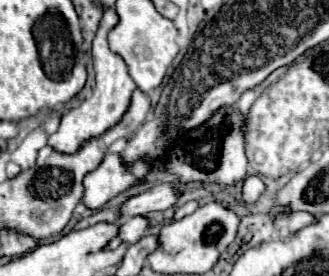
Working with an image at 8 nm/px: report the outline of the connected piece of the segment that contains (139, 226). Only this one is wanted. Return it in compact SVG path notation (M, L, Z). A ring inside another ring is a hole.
M134 217L128 223L122 223L118 237L110 241L108 249L116 249L120 243L130 243L130 245L136 243L140 237L144 237L146 229L148 229L148 221L144 217Z

